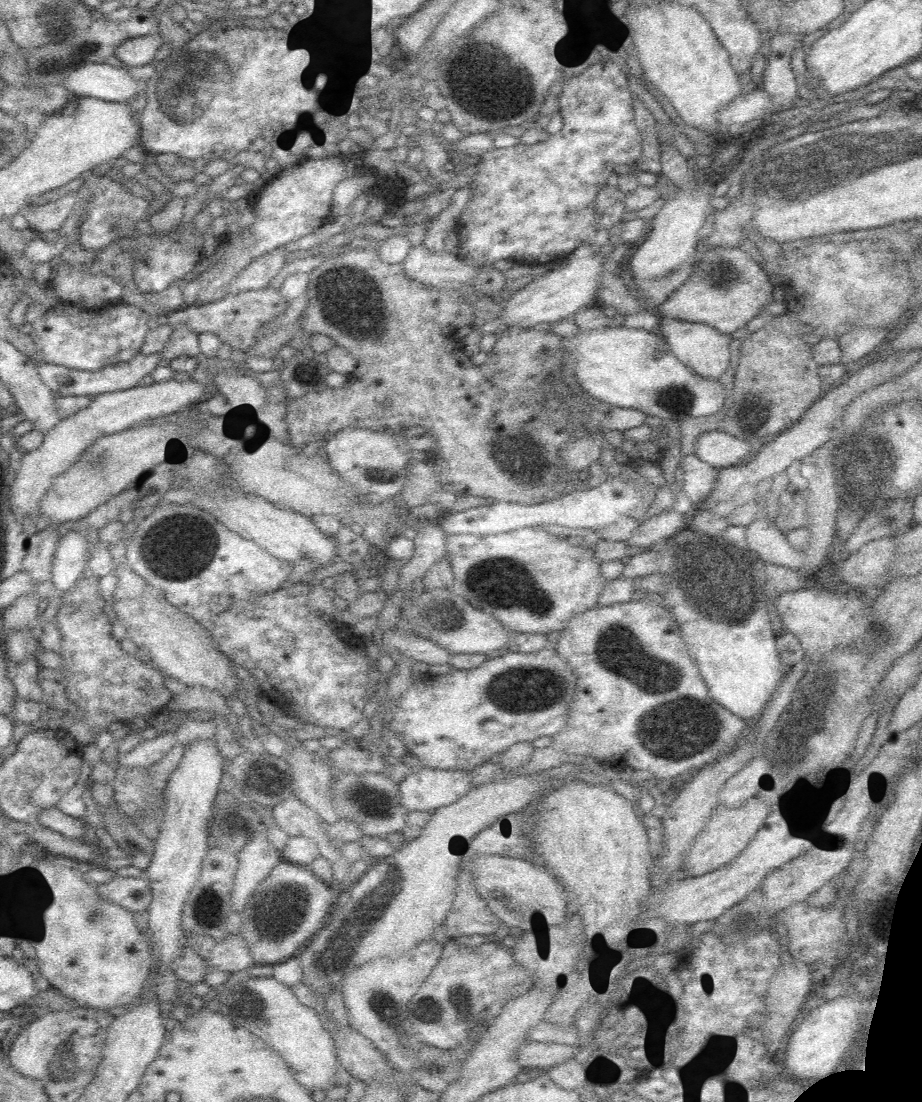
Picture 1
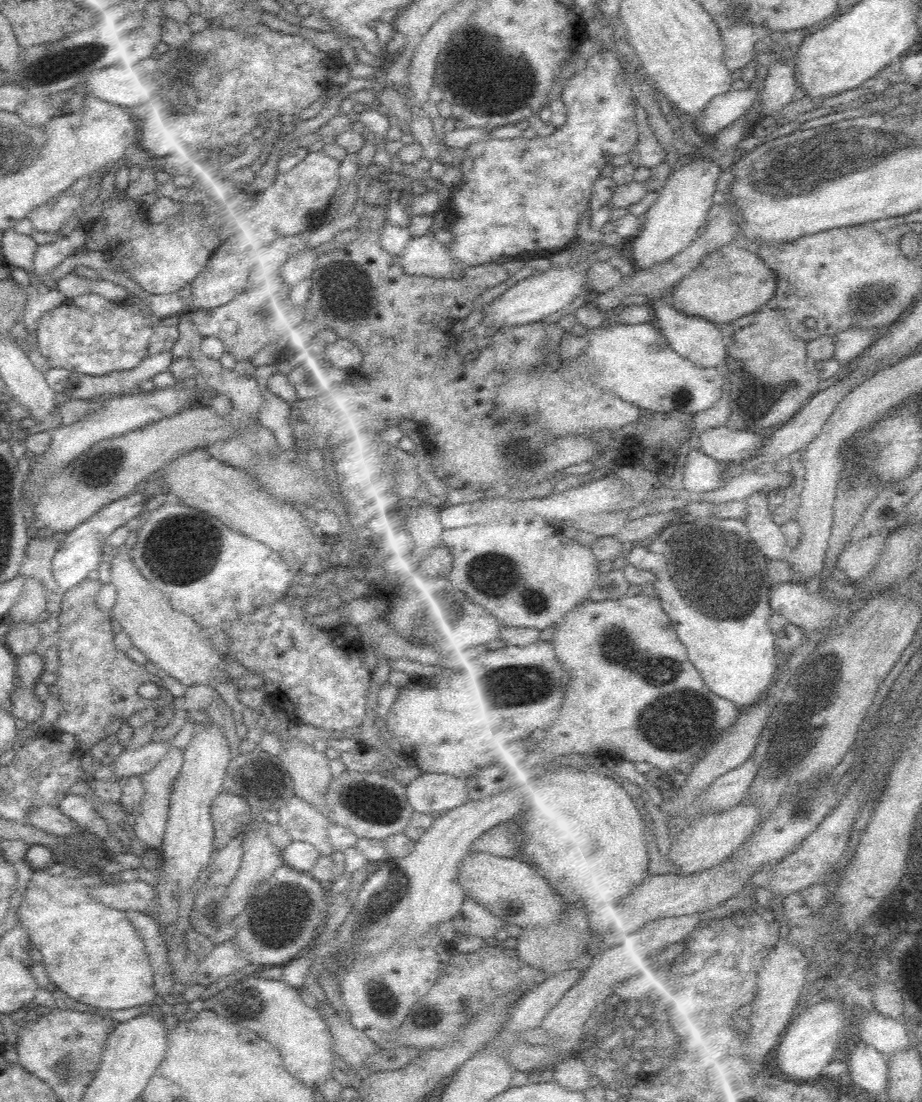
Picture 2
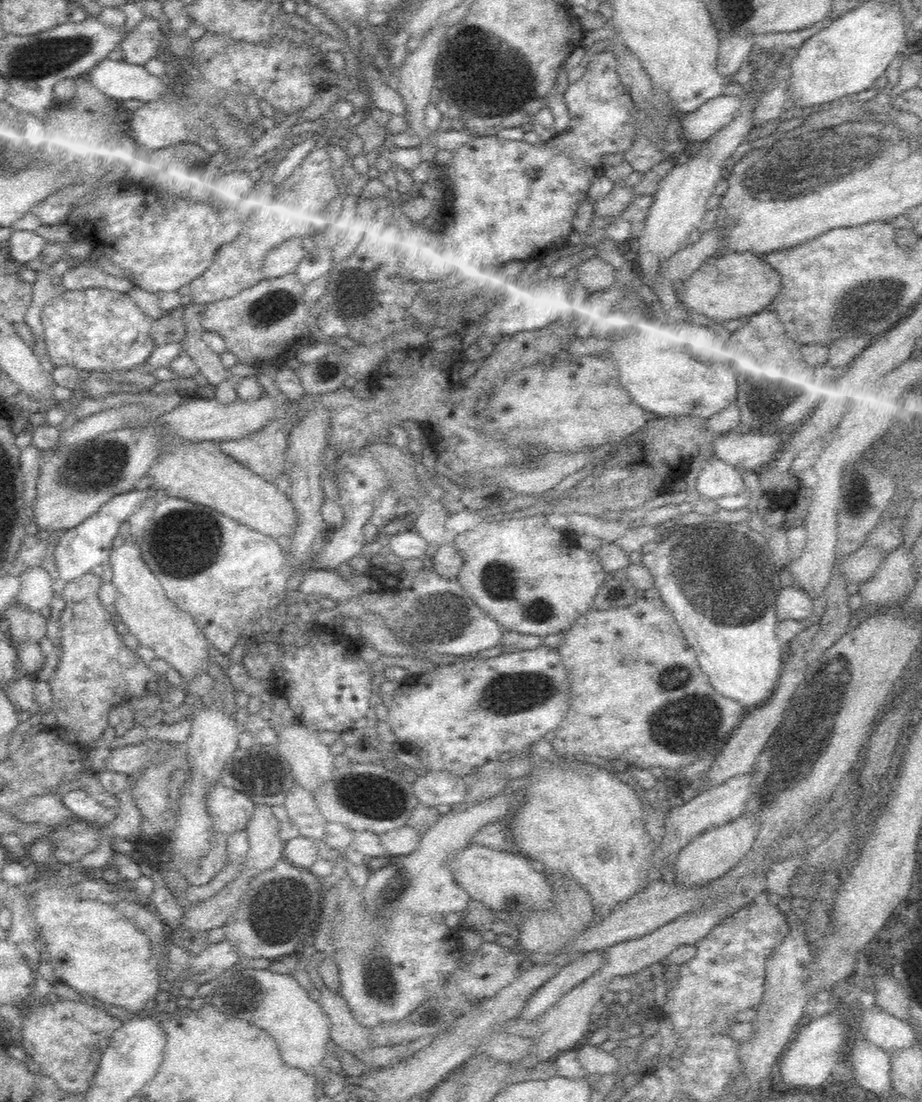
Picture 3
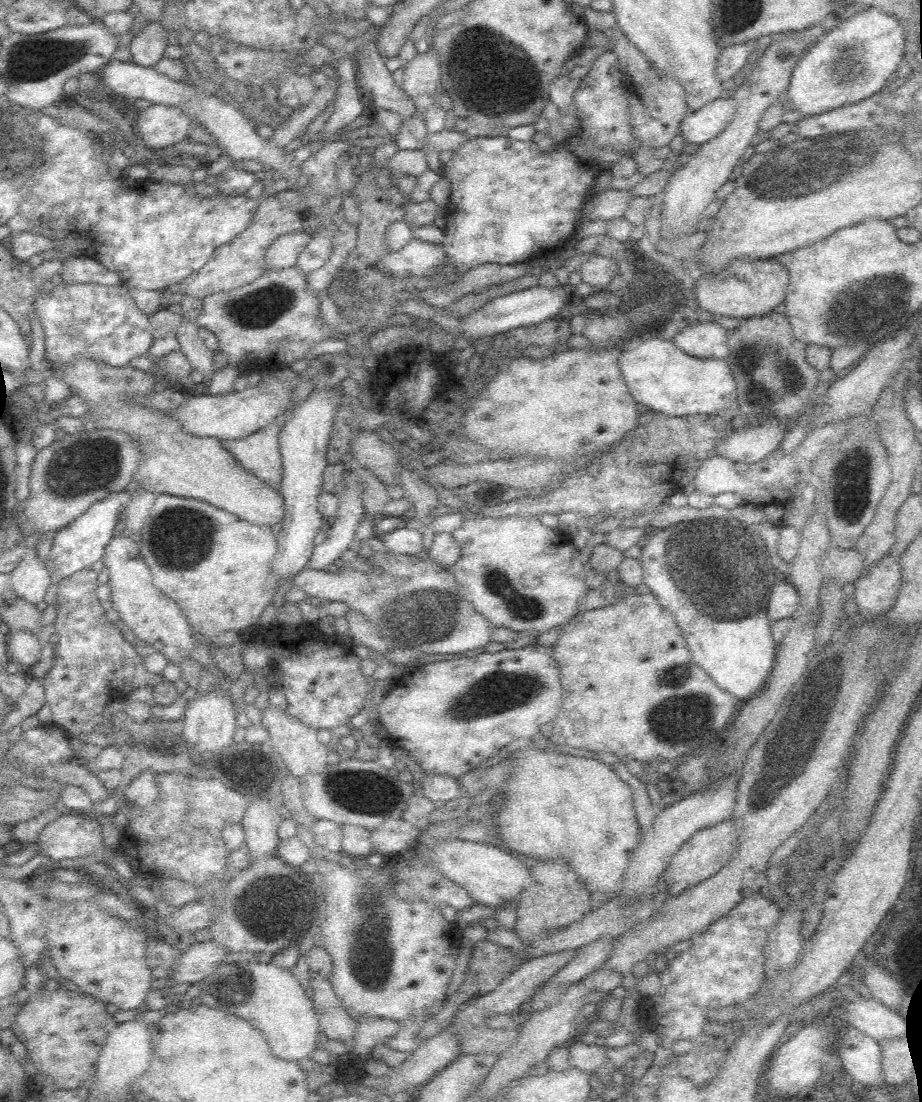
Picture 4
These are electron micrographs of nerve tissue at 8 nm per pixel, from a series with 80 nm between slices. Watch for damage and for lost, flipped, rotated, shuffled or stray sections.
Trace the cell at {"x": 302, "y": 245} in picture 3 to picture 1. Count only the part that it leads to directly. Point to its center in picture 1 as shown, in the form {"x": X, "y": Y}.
{"x": 258, "y": 275}

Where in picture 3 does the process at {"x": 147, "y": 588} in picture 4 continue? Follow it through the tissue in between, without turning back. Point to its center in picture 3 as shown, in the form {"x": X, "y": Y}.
{"x": 141, "y": 605}

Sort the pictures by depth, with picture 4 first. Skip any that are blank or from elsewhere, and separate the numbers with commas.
4, 3, 2, 1

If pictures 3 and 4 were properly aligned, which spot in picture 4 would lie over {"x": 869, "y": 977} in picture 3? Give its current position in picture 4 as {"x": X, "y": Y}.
{"x": 864, "y": 975}

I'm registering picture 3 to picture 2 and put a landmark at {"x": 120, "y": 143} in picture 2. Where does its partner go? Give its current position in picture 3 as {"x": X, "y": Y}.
{"x": 111, "y": 139}

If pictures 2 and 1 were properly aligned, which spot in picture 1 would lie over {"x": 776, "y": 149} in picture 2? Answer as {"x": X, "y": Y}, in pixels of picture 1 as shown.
{"x": 779, "y": 154}

